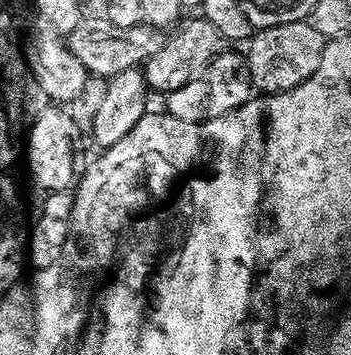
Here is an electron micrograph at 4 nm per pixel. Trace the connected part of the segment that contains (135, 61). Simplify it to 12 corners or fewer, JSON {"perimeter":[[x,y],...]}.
{"perimeter":[[87,16],[68,34],[87,74],[139,68],[164,37],[145,24]]}

